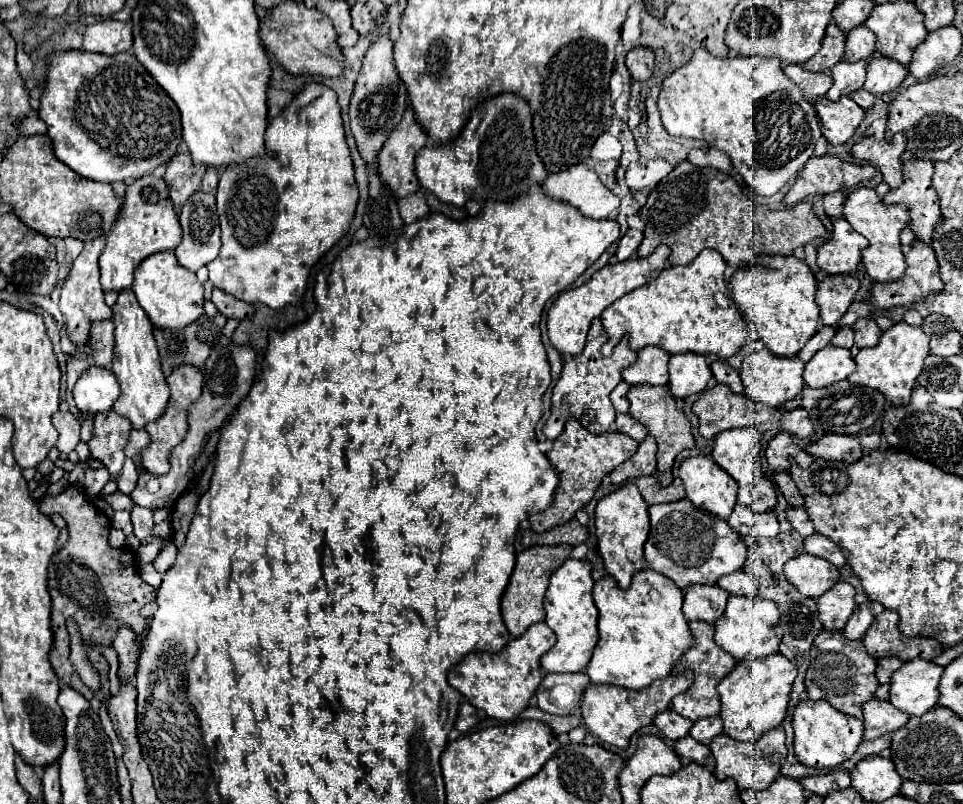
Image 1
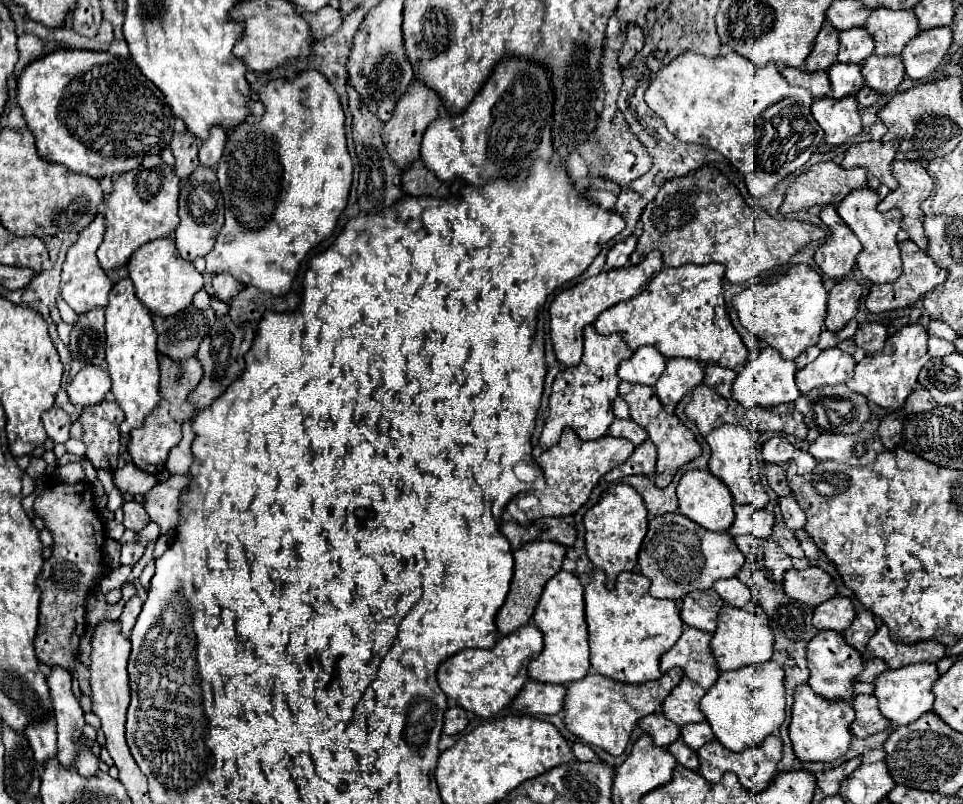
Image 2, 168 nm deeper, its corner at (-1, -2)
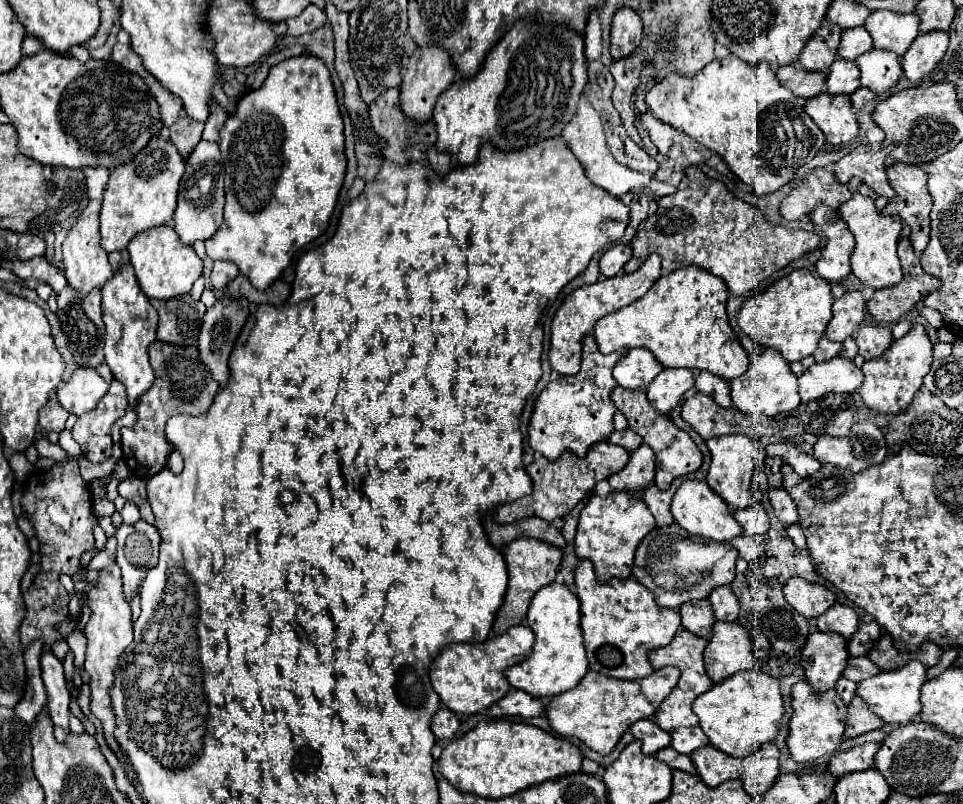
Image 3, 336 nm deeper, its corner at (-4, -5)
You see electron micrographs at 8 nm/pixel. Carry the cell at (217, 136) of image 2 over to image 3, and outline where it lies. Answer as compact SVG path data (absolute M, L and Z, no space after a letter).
M210 101L210 117L206 121L206 127L204 127L204 135L202 139L206 141L220 141L220 127L224 125L226 121L226 111L216 103L216 101Z

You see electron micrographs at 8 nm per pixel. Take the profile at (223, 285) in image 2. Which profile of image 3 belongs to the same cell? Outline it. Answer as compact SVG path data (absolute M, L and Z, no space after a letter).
M214 261L210 279L212 279L212 285L214 287L226 287L228 281L234 279L236 275L238 275L238 269L230 261Z

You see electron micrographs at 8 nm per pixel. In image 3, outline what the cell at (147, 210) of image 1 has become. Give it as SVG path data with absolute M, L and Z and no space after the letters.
M160 135L152 137L152 141L132 161L128 161L128 165L118 165L116 169L112 169L100 211L102 247L108 253L122 251L136 233L158 225L172 227L182 173L184 159L180 157L172 141L166 141Z

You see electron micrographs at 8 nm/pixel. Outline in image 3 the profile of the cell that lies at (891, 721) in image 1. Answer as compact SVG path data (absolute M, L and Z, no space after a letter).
M854 697L848 705L848 715L846 715L846 737L858 737L862 733L868 733L872 729L880 729L884 725L884 721L880 721L880 717L876 717L874 713L868 713L868 705L858 697Z

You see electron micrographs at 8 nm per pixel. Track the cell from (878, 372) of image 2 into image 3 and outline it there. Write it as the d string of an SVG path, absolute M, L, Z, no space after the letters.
M916 323L912 329L898 341L890 345L884 355L878 359L870 359L862 365L864 383L858 389L864 405L878 413L902 413L914 399L916 391L922 387L924 375L930 371L932 365L932 341L924 329L924 325Z

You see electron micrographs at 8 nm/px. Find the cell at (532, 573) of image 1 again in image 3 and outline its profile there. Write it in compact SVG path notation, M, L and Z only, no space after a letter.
M518 537L514 541L510 541L506 547L500 549L506 561L506 569L508 569L508 587L506 587L506 595L504 595L504 603L500 605L494 625L492 625L492 633L494 635L502 635L506 633L510 627L526 623L526 613L530 607L530 601L534 597L534 593L538 589L542 589L544 585L550 585L558 573L558 565L562 561L562 551L544 543L544 541L536 541L536 539L524 539Z

